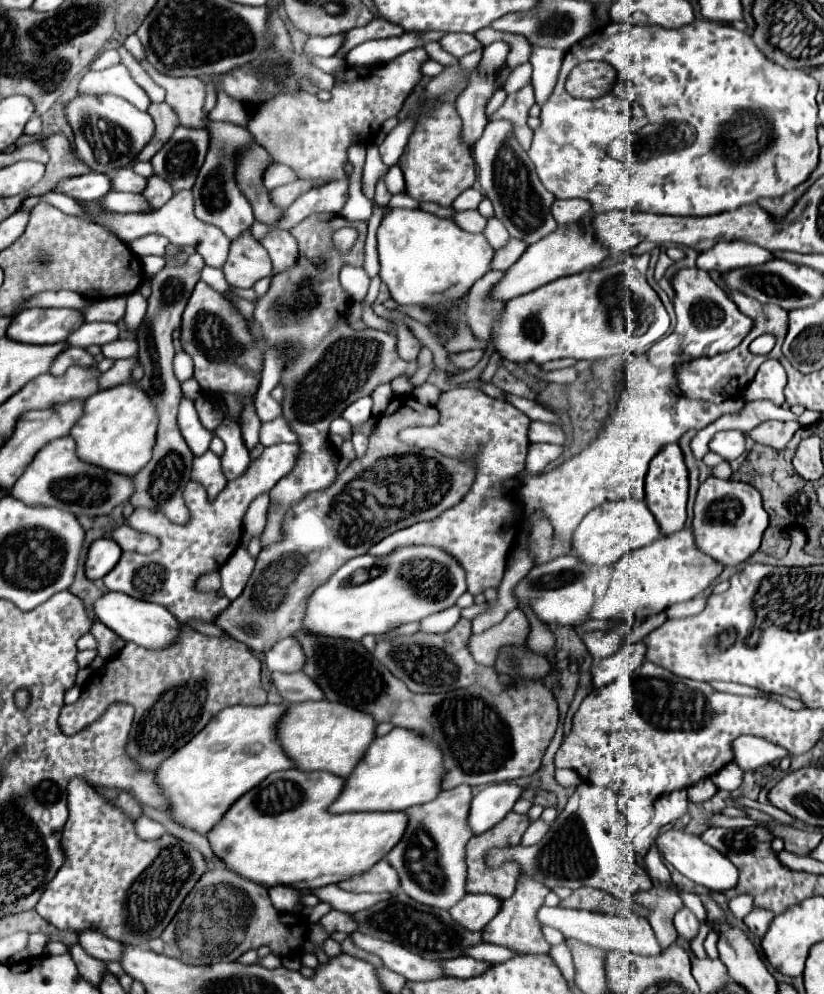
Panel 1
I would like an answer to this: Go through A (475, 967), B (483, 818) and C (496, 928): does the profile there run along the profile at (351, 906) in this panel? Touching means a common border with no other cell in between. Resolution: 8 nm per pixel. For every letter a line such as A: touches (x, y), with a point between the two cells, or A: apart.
A: apart
B: apart
C: apart

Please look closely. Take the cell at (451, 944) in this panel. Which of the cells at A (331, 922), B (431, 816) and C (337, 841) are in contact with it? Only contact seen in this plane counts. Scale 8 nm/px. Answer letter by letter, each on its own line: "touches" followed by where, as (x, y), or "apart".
A: touches (355, 921)
B: touches (421, 901)
C: apart

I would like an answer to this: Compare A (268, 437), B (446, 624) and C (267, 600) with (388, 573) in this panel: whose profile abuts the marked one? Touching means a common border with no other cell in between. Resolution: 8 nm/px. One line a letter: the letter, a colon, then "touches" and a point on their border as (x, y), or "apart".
A: apart
B: touches (437, 612)
C: touches (322, 584)

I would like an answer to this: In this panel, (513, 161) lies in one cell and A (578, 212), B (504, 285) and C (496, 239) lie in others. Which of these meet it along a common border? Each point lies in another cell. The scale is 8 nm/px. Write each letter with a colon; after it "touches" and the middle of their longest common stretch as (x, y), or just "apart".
A: touches (552, 214)
B: touches (543, 237)
C: touches (503, 224)

